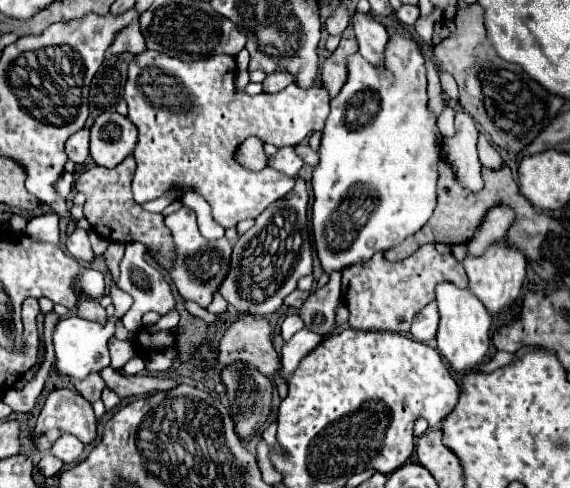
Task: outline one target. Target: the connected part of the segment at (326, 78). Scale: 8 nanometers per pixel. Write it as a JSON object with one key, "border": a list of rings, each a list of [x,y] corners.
{"border":[[[344,38],[342,44],[332,52],[332,56],[322,66],[322,86],[328,90],[330,98],[334,98],[340,88],[348,80],[348,58],[358,50],[358,42],[354,38]]]}

